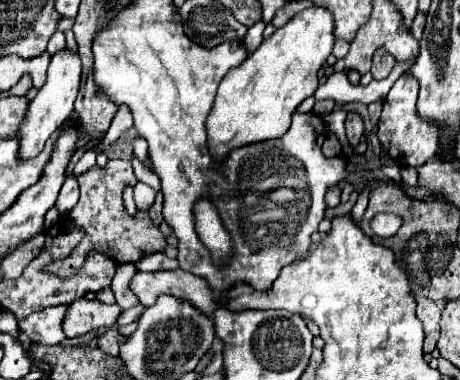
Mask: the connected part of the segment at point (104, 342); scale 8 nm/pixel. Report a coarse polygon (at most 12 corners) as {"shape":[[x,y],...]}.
{"shape":[[117,329],[99,337],[99,347],[109,355],[119,355],[119,347],[127,341]]}

